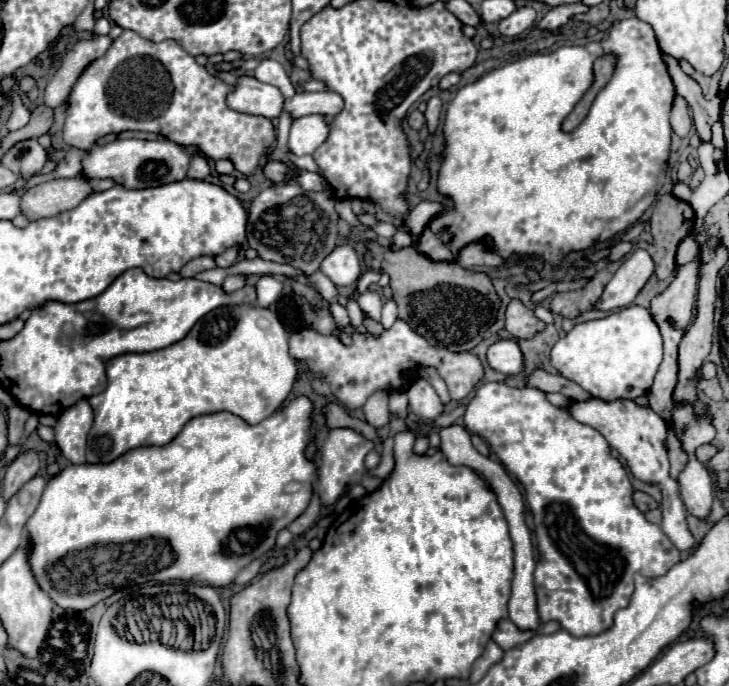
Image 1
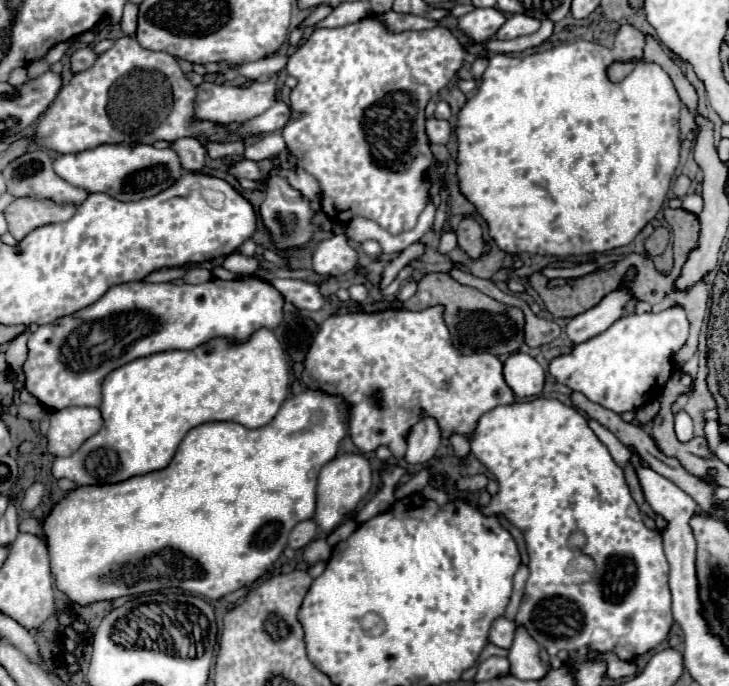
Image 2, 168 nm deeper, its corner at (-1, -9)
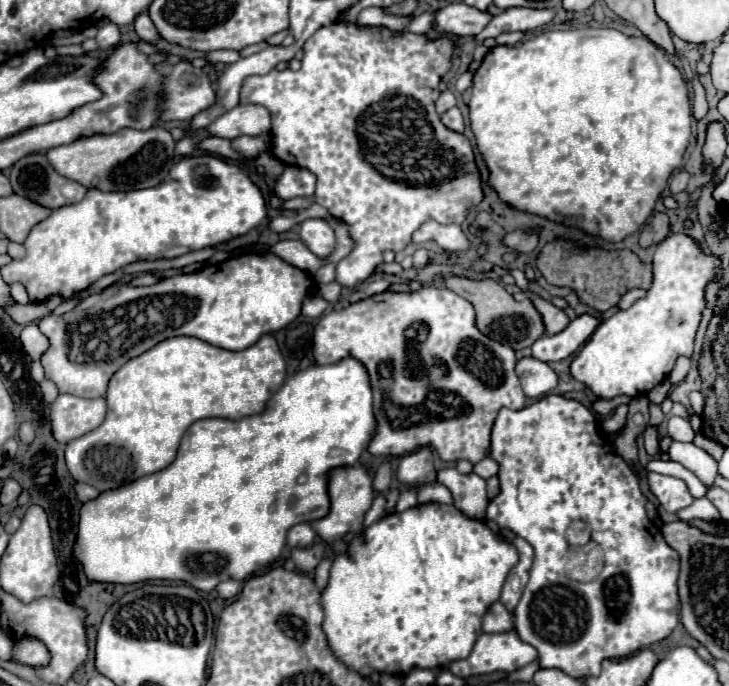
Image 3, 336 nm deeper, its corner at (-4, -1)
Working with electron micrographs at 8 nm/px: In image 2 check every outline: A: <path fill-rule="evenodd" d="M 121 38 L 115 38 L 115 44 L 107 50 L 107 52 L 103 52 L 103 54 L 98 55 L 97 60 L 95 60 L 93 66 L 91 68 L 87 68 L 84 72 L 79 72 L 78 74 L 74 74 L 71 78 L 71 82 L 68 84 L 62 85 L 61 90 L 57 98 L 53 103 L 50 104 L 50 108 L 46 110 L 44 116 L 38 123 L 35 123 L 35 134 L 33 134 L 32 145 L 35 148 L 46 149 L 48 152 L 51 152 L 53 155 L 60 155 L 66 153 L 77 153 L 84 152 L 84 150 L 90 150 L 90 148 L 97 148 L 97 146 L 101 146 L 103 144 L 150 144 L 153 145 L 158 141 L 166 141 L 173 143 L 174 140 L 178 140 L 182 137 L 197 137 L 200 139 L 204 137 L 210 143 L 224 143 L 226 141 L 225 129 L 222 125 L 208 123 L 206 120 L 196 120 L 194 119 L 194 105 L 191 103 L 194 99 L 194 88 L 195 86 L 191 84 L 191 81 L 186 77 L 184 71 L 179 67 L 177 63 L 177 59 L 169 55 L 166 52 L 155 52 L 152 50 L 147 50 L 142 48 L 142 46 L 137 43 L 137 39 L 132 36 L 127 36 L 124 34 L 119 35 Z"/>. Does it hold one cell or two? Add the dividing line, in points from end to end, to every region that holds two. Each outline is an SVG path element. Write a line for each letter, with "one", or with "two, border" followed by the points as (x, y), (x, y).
A: one

